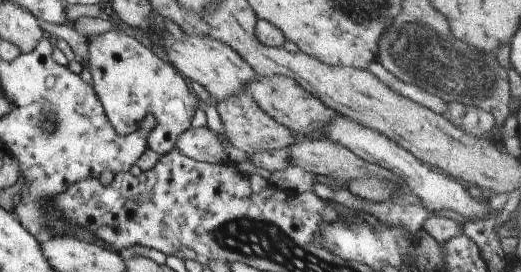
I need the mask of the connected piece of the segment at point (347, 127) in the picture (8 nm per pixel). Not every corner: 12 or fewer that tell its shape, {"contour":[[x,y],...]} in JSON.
{"contour":[[346,117],[322,137],[400,176],[428,211],[481,219],[466,188]]}

